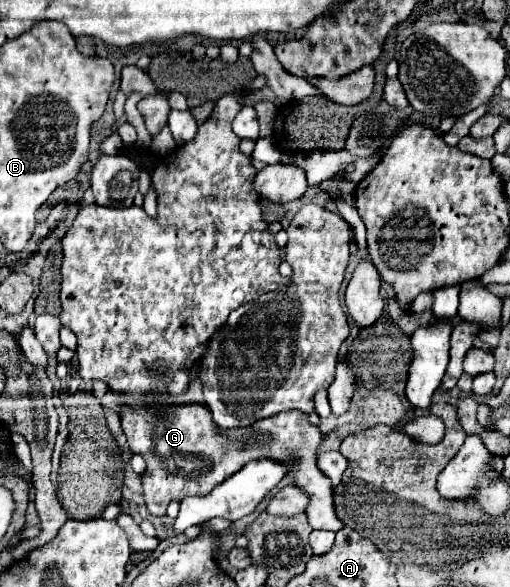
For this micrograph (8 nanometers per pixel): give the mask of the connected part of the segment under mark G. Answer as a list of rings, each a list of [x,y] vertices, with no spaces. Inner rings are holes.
[[[183,405],[183,407],[161,409],[157,413],[147,411],[147,409],[143,409],[139,413],[135,413],[131,409],[123,409],[121,425],[123,425],[123,431],[127,435],[131,451],[143,455],[143,459],[147,461],[147,471],[141,479],[143,479],[145,503],[147,503],[147,509],[151,515],[157,515],[157,517],[165,515],[167,505],[171,501],[181,503],[189,495],[211,493],[219,483],[223,483],[227,477],[231,477],[231,473],[239,471],[239,467],[243,467],[247,461],[251,461],[255,457],[287,457],[287,453],[299,453],[299,461],[295,465],[291,465],[289,475],[295,475],[295,485],[299,485],[301,489],[307,489],[307,493],[311,493],[311,505],[307,507],[309,525],[313,529],[329,529],[329,531],[339,531],[343,527],[343,523],[335,515],[331,481],[327,481],[327,477],[323,477],[323,473],[319,473],[317,461],[315,461],[315,451],[321,443],[321,431],[319,431],[319,427],[309,423],[305,413],[287,411],[287,413],[279,413],[275,417],[267,417],[263,421],[257,421],[255,425],[251,425],[251,429],[227,429],[227,431],[223,431],[215,425],[211,411],[207,407]]]

